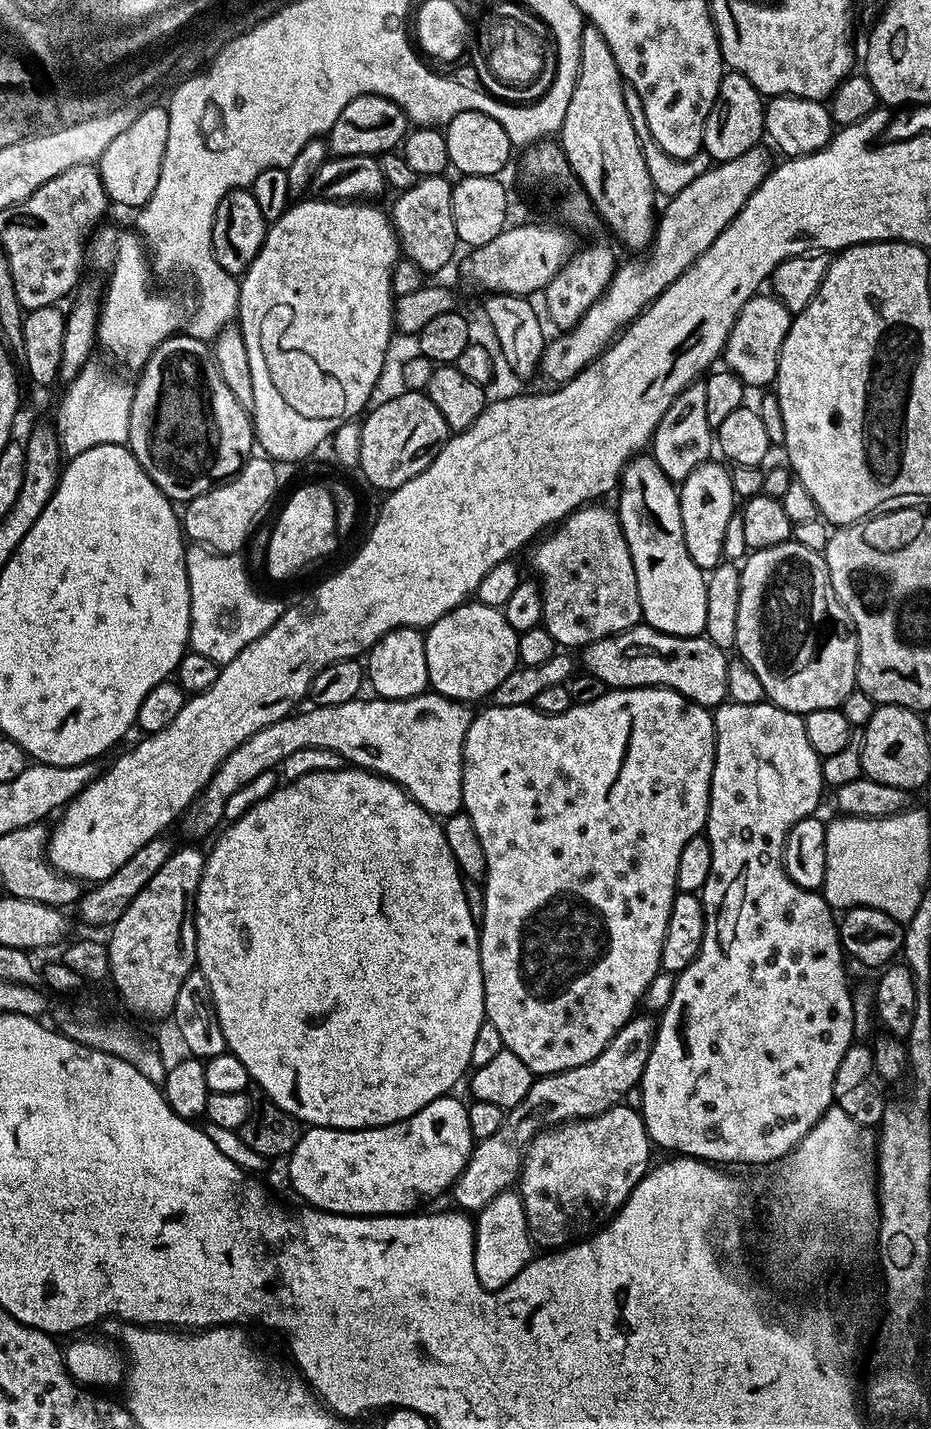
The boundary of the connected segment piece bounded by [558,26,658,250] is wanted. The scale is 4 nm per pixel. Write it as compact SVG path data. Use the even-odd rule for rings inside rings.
M585 26L578 82L558 133L558 143L566 154L575 183L588 195L588 201L596 209L602 224L626 247L644 250L656 235L658 193L650 182L646 158L642 158L642 146L626 110L625 83L606 38L596 27Z

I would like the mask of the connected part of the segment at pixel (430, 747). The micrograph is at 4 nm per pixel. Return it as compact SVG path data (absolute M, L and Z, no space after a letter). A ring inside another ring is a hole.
M431 690L405 700L364 699L357 698L350 702L342 702L338 706L325 704L308 706L305 712L297 710L291 716L282 718L258 730L258 734L246 738L246 742L242 742L242 746L238 746L238 750L231 752L222 762L222 766L218 766L214 778L210 778L208 787L196 797L196 803L192 805L190 815L187 817L189 834L204 836L207 832L215 833L224 820L224 807L226 802L230 802L230 794L242 790L242 786L258 778L258 774L279 769L284 761L299 757L313 748L336 752L349 765L393 780L403 792L410 794L410 798L414 798L414 802L418 802L418 806L422 806L432 816L447 818L461 811L464 806L462 798L464 739L466 730L470 730L473 709L467 704L461 704L458 700L447 700Z

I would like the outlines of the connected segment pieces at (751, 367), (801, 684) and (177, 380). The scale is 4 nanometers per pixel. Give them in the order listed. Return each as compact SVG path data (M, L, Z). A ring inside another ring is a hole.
M774 294L751 296L742 306L738 318L728 335L728 341L722 353L727 371L734 375L749 389L764 388L773 383L778 370L778 358L782 342L792 325L793 313Z
M794 539L782 542L778 546L766 546L749 551L740 568L738 638L736 639L735 651L738 653L739 659L745 660L750 666L750 670L754 670L754 674L758 674L758 682L762 682L765 697L782 710L803 714L810 710L830 710L840 707L840 703L844 701L846 694L850 694L857 687L858 642L856 641L856 630L852 627L852 620L848 616L848 611L845 610L840 599L834 594L834 586L830 582L830 570L826 566L821 553L810 550L807 546L802 546Z
M187 334L170 337L150 354L137 376L140 377L134 380L132 390L127 447L169 500L187 502L198 494L209 492L215 485L232 479L253 455L254 429L249 409L234 398L230 386L226 386L222 374L218 374L212 349L205 341Z

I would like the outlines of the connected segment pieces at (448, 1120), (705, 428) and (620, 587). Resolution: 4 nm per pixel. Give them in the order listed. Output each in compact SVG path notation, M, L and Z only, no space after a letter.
M449 1094L430 1102L430 1106L422 1106L418 1114L406 1118L402 1122L394 1122L390 1126L381 1128L359 1128L358 1130L346 1130L345 1128L313 1128L301 1131L298 1146L286 1158L288 1164L288 1180L292 1183L292 1188L304 1199L305 1205L311 1206L321 1212L337 1212L343 1216L402 1216L412 1214L417 1211L419 1204L424 1204L427 1200L432 1200L435 1196L440 1196L449 1191L456 1179L462 1174L466 1162L470 1158L474 1141L470 1134L470 1118L468 1117L468 1104L460 1101L456 1094Z
M697 382L686 386L686 390L670 402L670 410L662 414L662 422L658 422L658 430L652 435L650 455L662 466L662 474L674 482L682 482L711 457L708 456L711 452L714 452L714 429L706 422L706 386Z
M592 502L576 509L559 521L531 549L532 568L540 575L538 583L542 602L542 627L555 638L557 645L568 650L583 650L602 638L633 628L642 620L638 578L634 578L634 562L630 558L628 543L622 534L620 517L611 507L603 508L602 505L600 502Z

